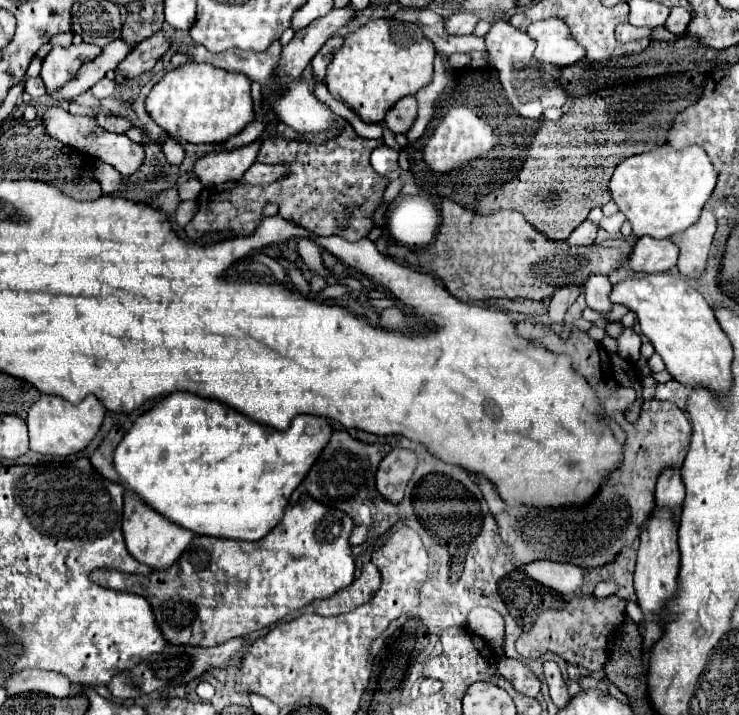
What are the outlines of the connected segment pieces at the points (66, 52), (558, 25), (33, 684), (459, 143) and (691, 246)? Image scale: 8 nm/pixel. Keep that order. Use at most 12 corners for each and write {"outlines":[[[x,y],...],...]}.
{"outlines":[[[54,46],[42,60],[46,92],[58,92],[98,46]],[[562,20],[528,26],[536,40],[536,60],[570,66],[584,48],[568,34]],[[22,670],[6,682],[10,696],[44,692],[64,698],[72,682],[58,672]],[[466,106],[448,108],[424,146],[434,172],[466,166],[498,134]],[[704,210],[696,224],[672,236],[678,270],[706,272],[716,218]]]}

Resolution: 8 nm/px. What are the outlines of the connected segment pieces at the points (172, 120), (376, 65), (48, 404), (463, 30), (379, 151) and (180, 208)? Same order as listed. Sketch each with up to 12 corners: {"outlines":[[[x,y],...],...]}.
{"outlines":[[[212,64],[166,72],[146,112],[220,146],[252,120],[250,82]],[[370,20],[344,36],[328,92],[364,122],[432,80],[416,24]],[[42,394],[26,416],[30,450],[80,452],[106,410],[96,396],[70,404]],[[474,12],[444,18],[448,34],[472,34],[478,20]],[[390,146],[372,152],[372,168],[388,182],[400,174],[398,152]],[[186,200],[176,206],[174,220],[186,226],[196,212],[196,200]]]}

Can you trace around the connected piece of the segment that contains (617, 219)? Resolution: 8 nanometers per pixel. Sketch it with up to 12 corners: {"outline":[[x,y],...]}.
{"outline":[[622,212],[602,220],[602,228],[616,234],[626,220]]}

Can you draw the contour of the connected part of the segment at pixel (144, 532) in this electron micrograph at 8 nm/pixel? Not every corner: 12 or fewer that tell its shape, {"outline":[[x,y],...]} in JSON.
{"outline":[[124,494],[128,552],[150,566],[174,566],[194,534]]}

